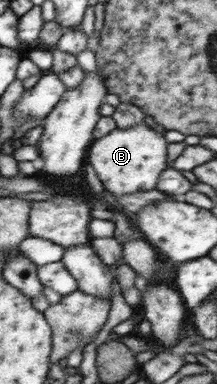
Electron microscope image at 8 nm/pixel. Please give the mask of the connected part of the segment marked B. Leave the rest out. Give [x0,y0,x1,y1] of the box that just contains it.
[88,124,166,195]

